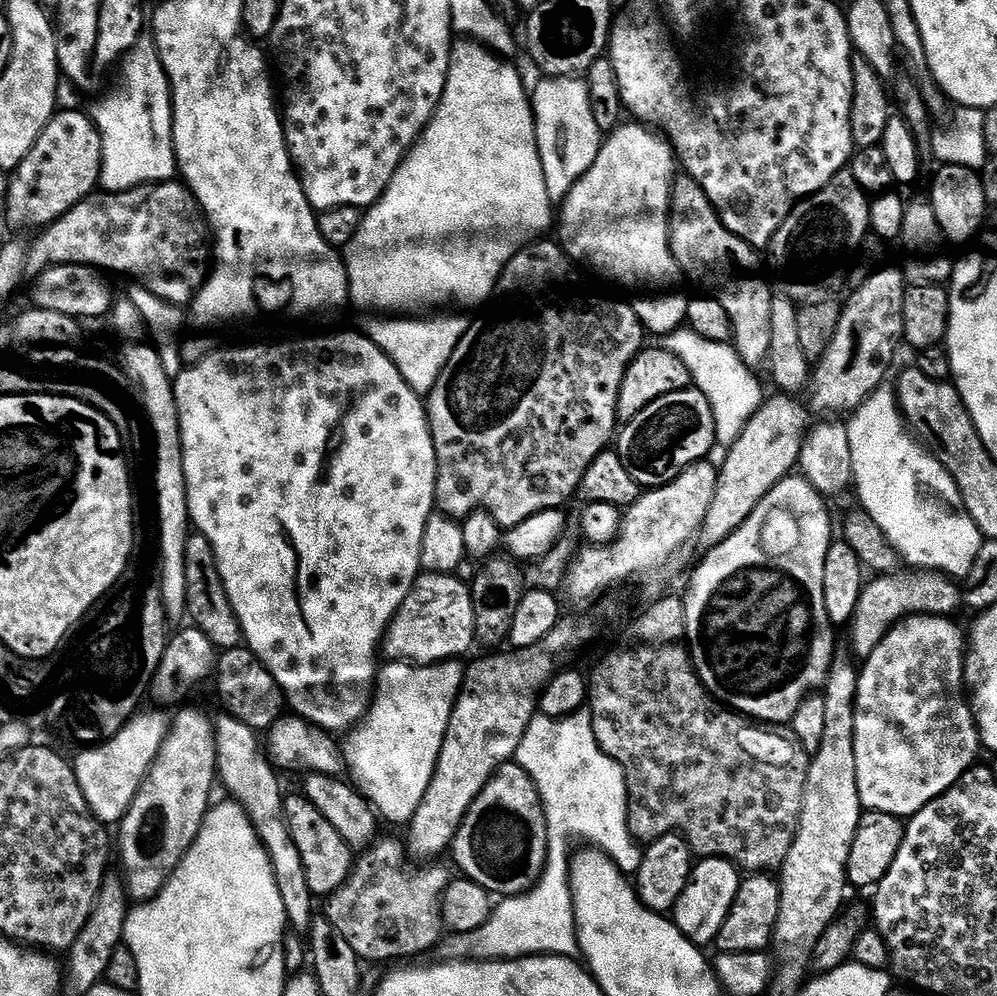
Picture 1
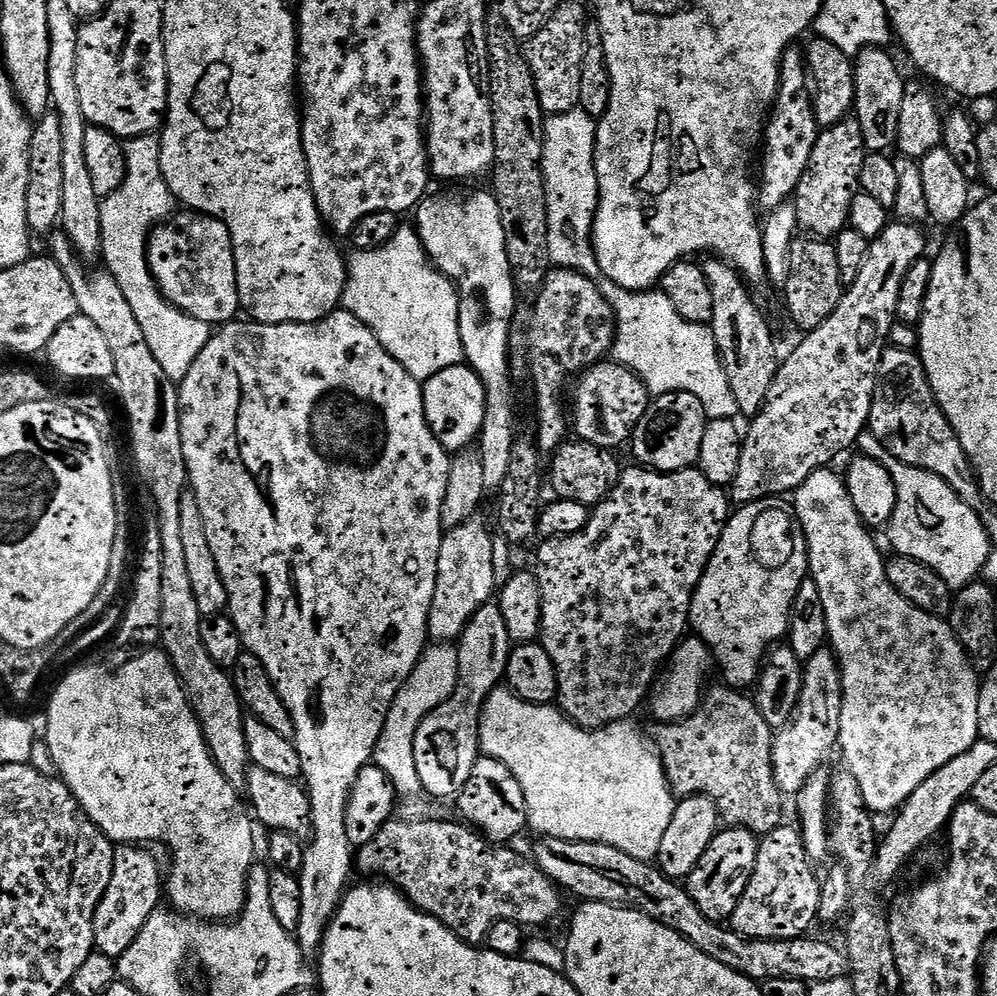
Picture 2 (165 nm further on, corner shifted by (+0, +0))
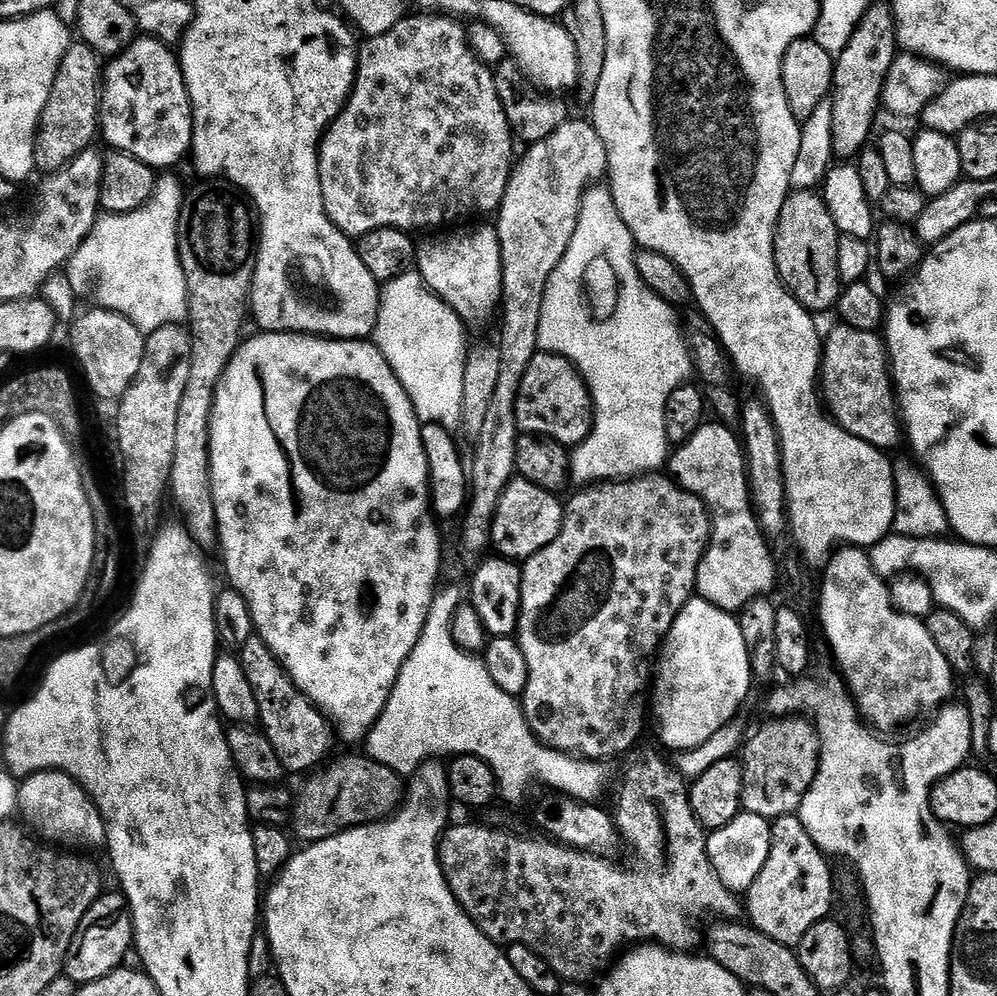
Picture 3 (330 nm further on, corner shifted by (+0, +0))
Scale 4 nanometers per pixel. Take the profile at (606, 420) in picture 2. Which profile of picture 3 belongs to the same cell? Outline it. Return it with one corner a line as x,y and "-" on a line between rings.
537,351
536,355
530,358
516,391
515,427
526,436
545,436
559,444
575,446
592,432
593,419
592,392
588,389
587,382
580,377
580,371
557,352

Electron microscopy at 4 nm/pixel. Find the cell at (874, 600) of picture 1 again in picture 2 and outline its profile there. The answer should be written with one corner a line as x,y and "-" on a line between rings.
825,646
818,650
810,659
803,661
804,677
802,678
802,690
798,698
796,714
792,717
791,724
779,729
772,741
772,765
774,766
774,778
776,785
785,797
795,797
796,793
806,786
806,782
815,772
825,767
824,759
837,747
840,738
840,723
842,722
842,674
840,663
836,660
836,654
831,647

